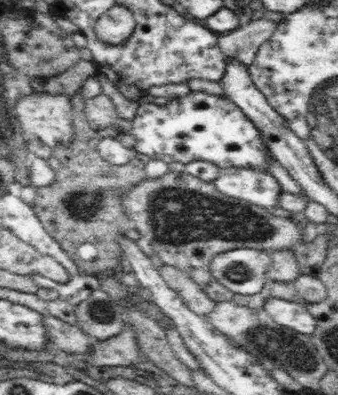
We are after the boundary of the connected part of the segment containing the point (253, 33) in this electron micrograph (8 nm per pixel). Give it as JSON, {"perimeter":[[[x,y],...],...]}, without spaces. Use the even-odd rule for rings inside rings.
{"perimeter":[[[256,16],[248,24],[218,35],[218,44],[227,61],[238,60],[245,66],[252,65],[258,48],[270,40],[278,21]]]}

